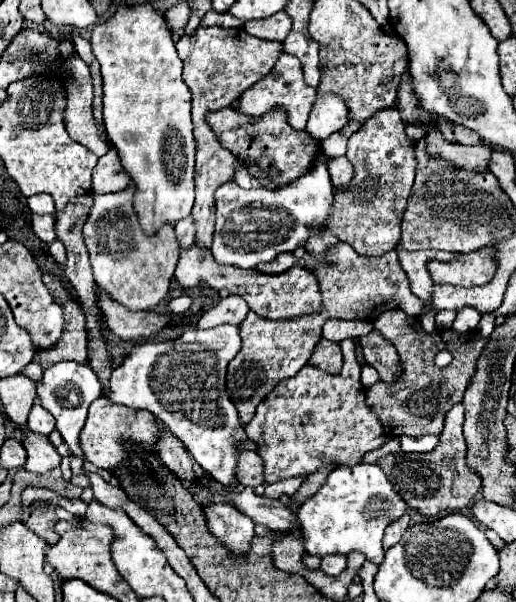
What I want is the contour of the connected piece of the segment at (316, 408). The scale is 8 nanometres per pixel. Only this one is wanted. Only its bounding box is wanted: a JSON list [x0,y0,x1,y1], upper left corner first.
[245,340,385,482]

